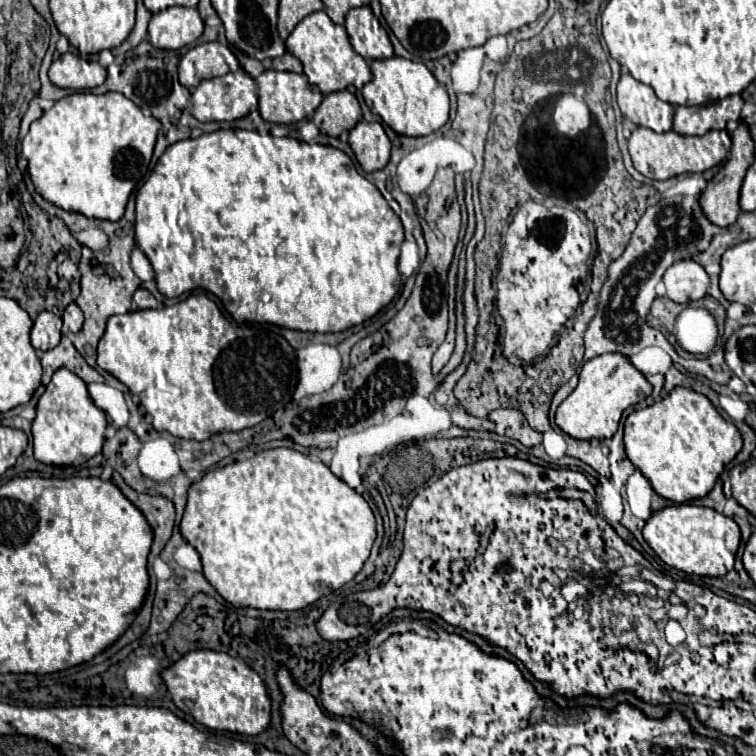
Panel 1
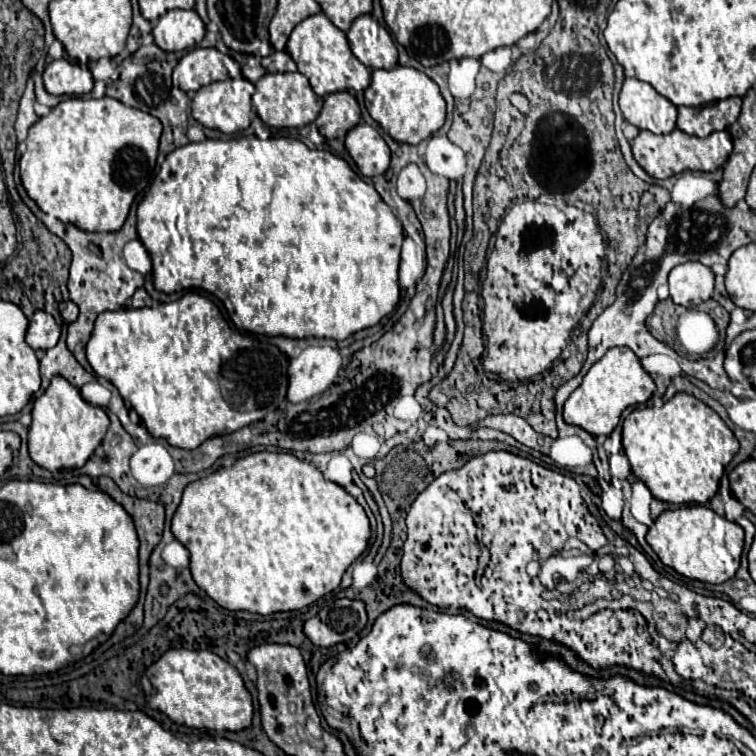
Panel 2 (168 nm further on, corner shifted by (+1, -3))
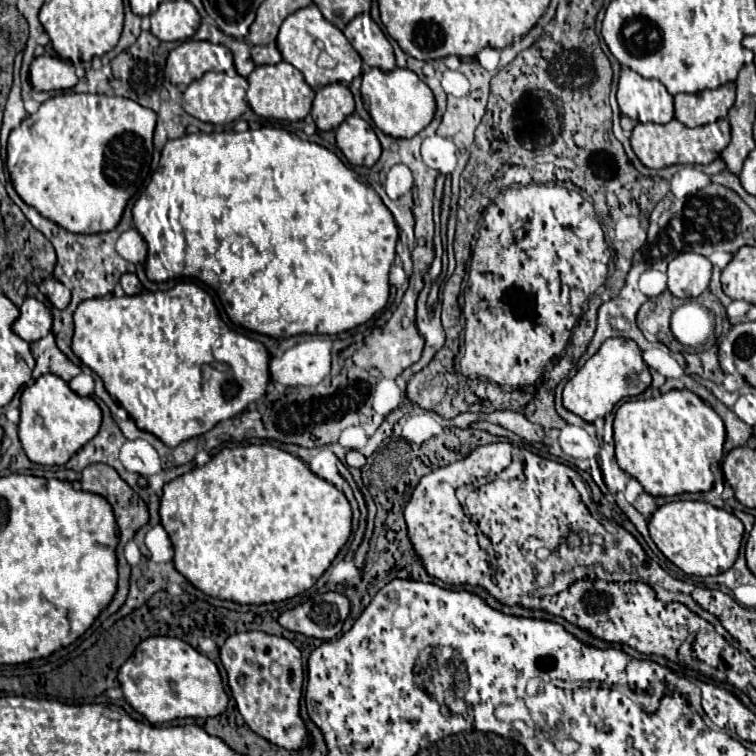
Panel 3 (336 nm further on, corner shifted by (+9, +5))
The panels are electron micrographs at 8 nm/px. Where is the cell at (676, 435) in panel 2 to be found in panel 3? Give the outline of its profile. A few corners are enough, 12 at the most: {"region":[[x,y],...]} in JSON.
{"region":[[690,390],[628,400],[618,466],[650,496],[708,492],[722,418]]}

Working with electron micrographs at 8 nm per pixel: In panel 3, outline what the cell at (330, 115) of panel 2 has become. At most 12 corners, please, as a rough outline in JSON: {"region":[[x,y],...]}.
{"region":[[346,84],[316,90],[312,120],[336,130],[354,112]]}

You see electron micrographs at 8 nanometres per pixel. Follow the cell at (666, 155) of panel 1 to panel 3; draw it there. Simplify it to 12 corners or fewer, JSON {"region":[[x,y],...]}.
{"region":[[727,118],[698,128],[638,124],[630,136],[648,168],[710,164],[730,140]]}

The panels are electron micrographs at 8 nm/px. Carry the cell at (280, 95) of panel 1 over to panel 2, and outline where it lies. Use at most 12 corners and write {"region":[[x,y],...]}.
{"region":[[300,72],[264,74],[252,104],[274,128],[302,128],[324,100]]}

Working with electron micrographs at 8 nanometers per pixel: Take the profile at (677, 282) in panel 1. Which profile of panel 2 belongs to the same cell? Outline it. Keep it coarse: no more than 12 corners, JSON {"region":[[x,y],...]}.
{"region":[[700,262],[670,272],[674,304],[692,308],[712,296],[714,274]]}

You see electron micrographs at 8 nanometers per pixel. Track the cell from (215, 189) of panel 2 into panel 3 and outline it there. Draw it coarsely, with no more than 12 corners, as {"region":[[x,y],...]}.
{"region":[[284,128],[168,140],[152,282],[272,338],[382,311],[398,228]]}

